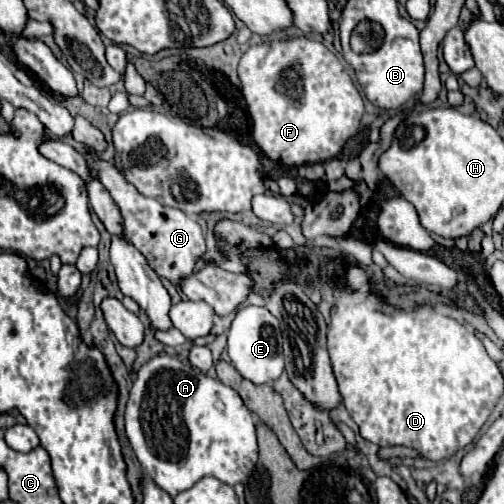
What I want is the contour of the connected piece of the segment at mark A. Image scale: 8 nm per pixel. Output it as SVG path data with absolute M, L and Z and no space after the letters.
M166 352L146 360L138 368L136 380L130 388L130 396L126 402L124 420L126 434L136 452L138 462L148 472L148 476L170 496L188 490L204 476L214 476L230 486L246 482L250 470L258 460L254 414L244 406L238 392Z

